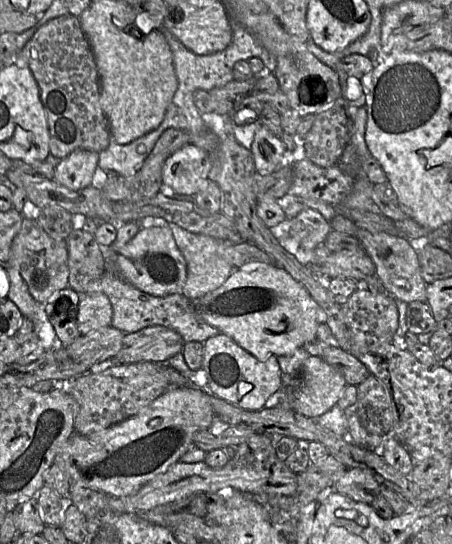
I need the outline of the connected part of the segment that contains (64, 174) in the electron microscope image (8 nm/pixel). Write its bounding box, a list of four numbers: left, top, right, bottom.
[53,150,98,191]

